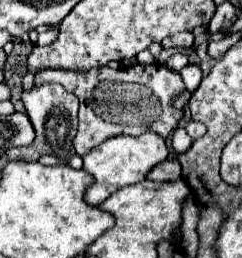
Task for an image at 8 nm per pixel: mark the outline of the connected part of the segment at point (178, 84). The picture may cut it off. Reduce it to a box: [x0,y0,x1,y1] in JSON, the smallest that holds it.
[36,65,186,157]

